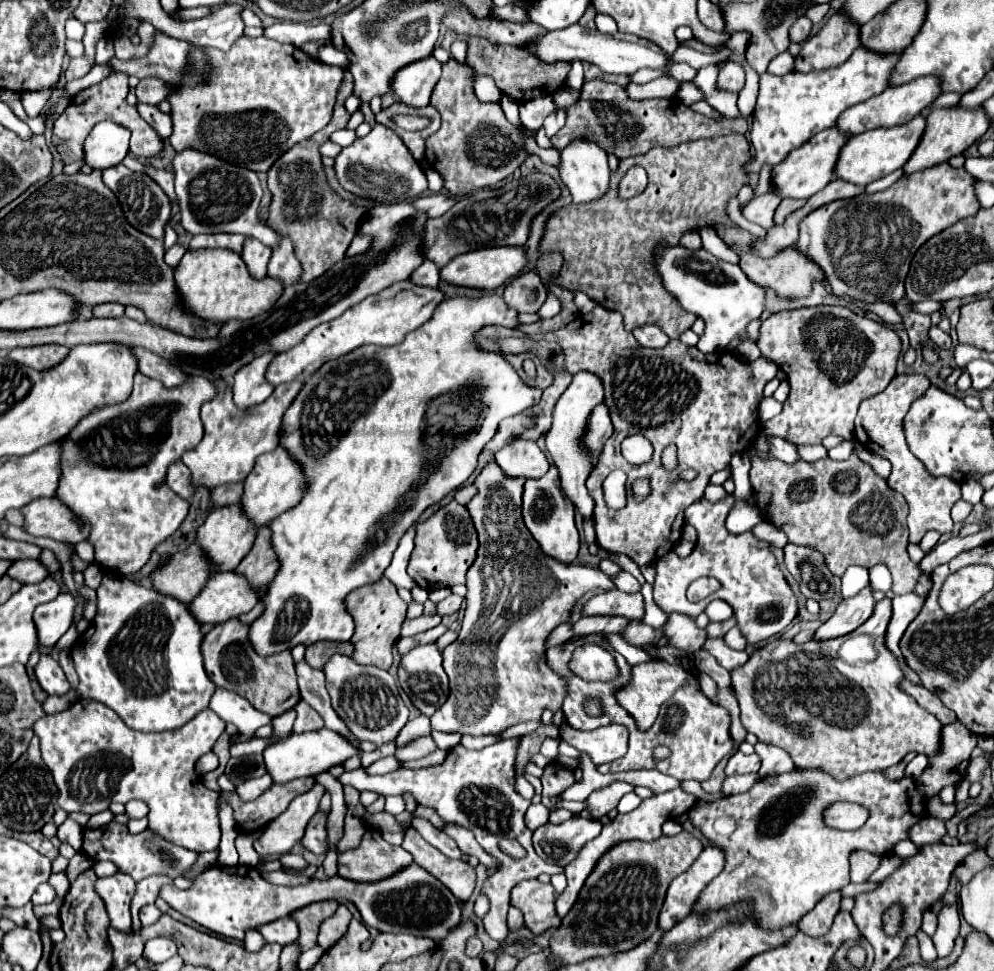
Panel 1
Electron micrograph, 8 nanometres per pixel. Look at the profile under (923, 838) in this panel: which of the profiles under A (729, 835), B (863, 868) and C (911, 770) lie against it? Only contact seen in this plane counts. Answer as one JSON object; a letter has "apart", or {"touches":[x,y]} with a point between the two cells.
{"A":{"touches":[914,824]},"B":"apart","C":"apart"}

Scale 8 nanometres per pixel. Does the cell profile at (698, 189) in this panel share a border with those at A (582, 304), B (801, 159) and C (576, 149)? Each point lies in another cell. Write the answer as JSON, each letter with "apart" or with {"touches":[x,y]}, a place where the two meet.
{"A":{"touches":[586,294]},"B":"apart","C":{"touches":[600,197]}}

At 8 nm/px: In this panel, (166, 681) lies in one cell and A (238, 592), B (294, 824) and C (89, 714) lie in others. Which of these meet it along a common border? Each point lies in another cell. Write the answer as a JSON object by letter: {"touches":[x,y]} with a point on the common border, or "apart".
{"A":{"touches":[193,616]},"B":"apart","C":{"touches":[135,728]}}

